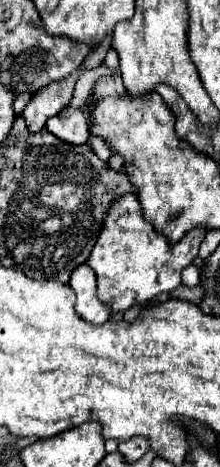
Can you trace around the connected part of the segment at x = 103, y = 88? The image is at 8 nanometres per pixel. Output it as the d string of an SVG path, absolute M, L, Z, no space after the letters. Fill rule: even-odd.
M111 75L111 77L99 79L99 83L95 83L95 87L93 87L93 93L101 99L101 97L107 97L107 95L119 97L119 95L123 95L127 91L123 87L123 79L119 75Z

